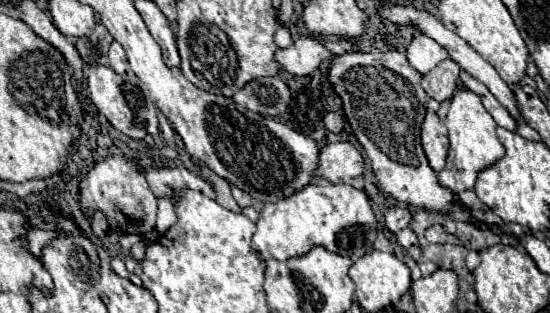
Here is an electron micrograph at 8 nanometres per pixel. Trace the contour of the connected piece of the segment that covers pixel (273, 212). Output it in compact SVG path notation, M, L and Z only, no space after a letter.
M311 184L299 194L283 198L283 202L265 204L257 220L251 250L263 260L289 260L307 254L315 246L323 246L333 254L355 258L371 250L379 222L367 202L363 190L347 184Z

